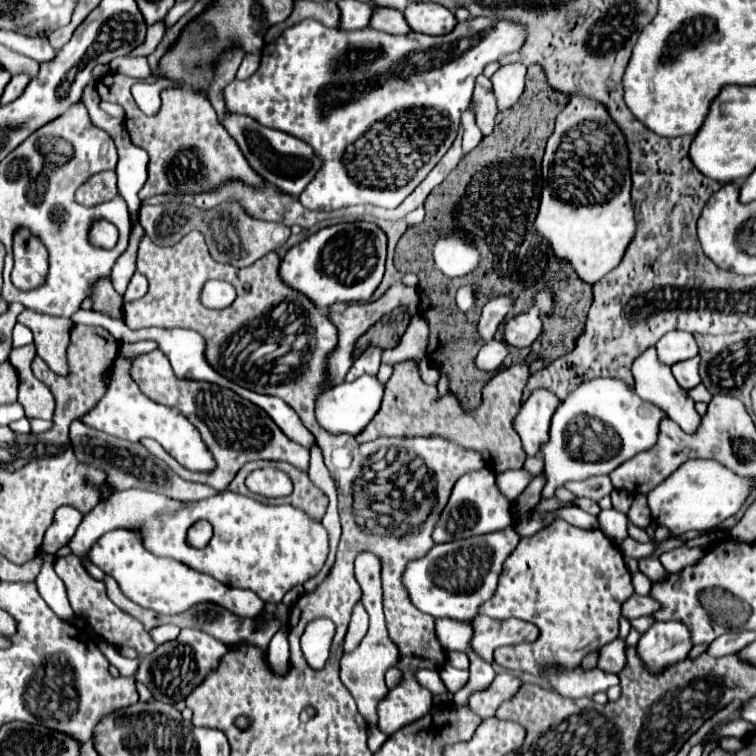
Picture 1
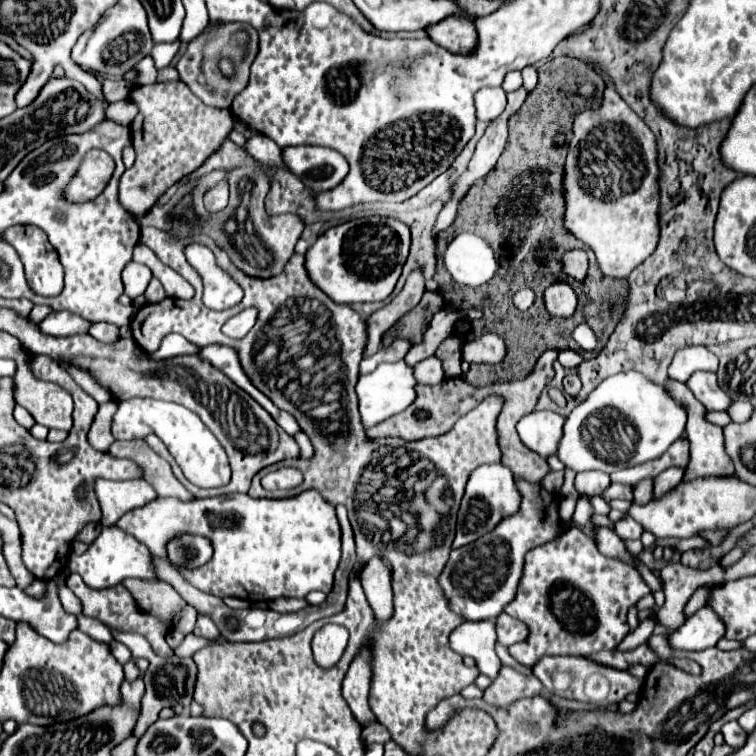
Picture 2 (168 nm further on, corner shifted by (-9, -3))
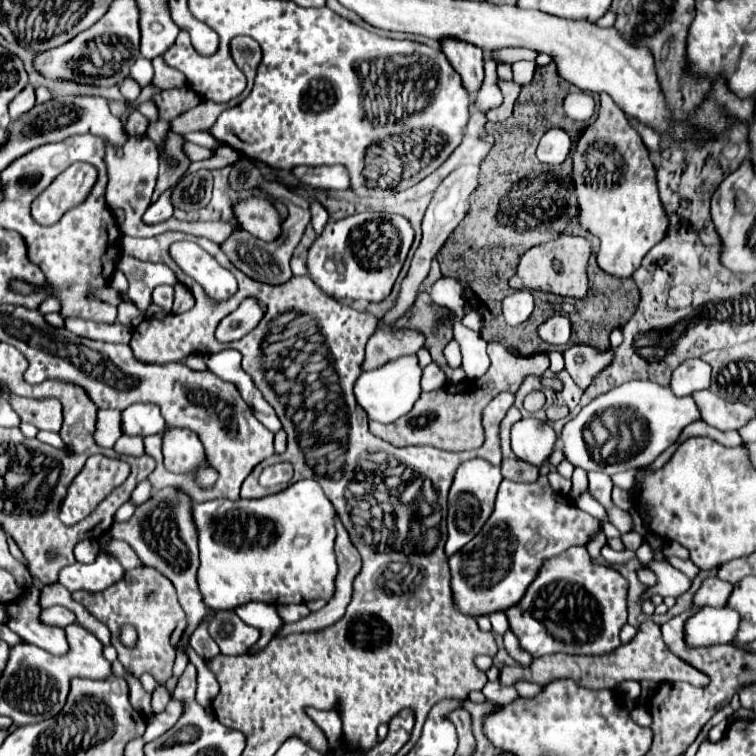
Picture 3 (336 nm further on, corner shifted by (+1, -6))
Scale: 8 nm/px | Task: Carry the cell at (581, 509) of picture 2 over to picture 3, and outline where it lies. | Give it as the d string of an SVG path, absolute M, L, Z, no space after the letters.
M576 467L576 469L574 469L574 475L572 475L572 489L570 489L568 497L570 497L572 501L576 501L576 497L580 497L586 489L588 489L586 471L582 471L580 467Z

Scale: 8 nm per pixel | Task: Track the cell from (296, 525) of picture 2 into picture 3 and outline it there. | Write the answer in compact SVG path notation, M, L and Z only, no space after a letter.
M302 479L288 489L262 499L216 499L192 505L192 519L200 543L198 589L204 603L214 609L236 609L250 601L272 605L308 603L310 599L328 601L334 593L334 579L338 573L334 555L334 517L336 511L316 479Z

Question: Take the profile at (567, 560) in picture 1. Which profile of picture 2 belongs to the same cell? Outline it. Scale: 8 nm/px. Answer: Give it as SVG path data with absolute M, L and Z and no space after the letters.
M570 528L556 540L544 544L542 548L534 548L526 554L522 588L518 588L518 596L510 606L506 606L504 612L510 614L512 618L522 620L528 626L528 640L510 646L510 654L520 664L534 666L536 660L540 660L546 654L586 656L600 650L616 650L616 646L630 632L626 622L628 608L634 606L646 594L650 594L650 588L646 586L638 570L620 560L606 558L604 554L598 552L596 542L592 538L584 536L576 528Z

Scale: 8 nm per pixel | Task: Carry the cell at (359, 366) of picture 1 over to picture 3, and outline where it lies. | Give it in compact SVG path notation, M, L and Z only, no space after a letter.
M392 325L378 329L366 345L366 357L362 363L362 371L376 369L404 355L414 355L420 347L424 347L424 335L420 335L418 331L392 329Z

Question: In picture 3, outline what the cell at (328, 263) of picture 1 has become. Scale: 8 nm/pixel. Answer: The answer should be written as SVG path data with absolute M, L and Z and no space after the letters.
M356 213L340 221L330 221L308 249L308 275L326 295L338 301L366 299L378 303L390 295L412 241L414 229L400 215Z

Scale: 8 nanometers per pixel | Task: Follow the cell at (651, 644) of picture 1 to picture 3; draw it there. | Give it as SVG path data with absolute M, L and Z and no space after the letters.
M704 607L684 625L684 641L690 647L730 643L736 635L740 615L728 607Z

